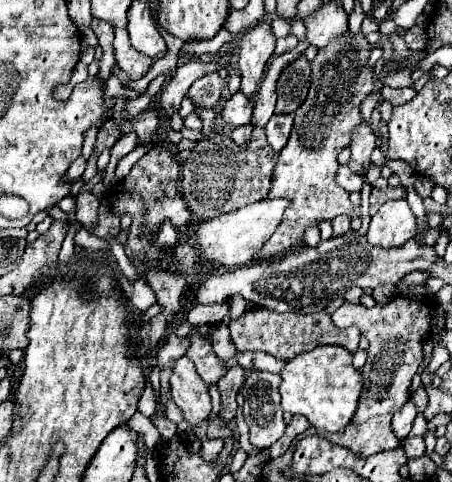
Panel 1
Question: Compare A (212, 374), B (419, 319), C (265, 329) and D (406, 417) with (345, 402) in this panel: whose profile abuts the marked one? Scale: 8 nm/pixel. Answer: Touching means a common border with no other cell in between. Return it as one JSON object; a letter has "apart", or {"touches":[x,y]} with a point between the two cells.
{"A":"apart","B":{"touches":[352,414]},"C":{"touches":[321,345]},"D":"apart"}

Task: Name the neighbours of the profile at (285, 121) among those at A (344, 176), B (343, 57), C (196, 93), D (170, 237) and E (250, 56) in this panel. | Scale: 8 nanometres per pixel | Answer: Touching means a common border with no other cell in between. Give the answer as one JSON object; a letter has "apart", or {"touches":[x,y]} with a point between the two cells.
{"A":"apart","B":{"touches":[289,135]},"C":"apart","D":"apart","E":"apart"}

